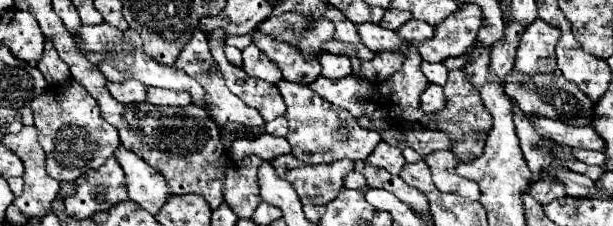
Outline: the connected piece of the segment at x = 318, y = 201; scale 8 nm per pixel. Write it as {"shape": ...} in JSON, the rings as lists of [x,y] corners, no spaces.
{"shape":[[[281,155],[271,161],[279,179],[293,185],[303,205],[327,205],[343,189],[343,177],[353,171],[351,161],[335,161],[329,165],[303,165],[293,155]]]}

